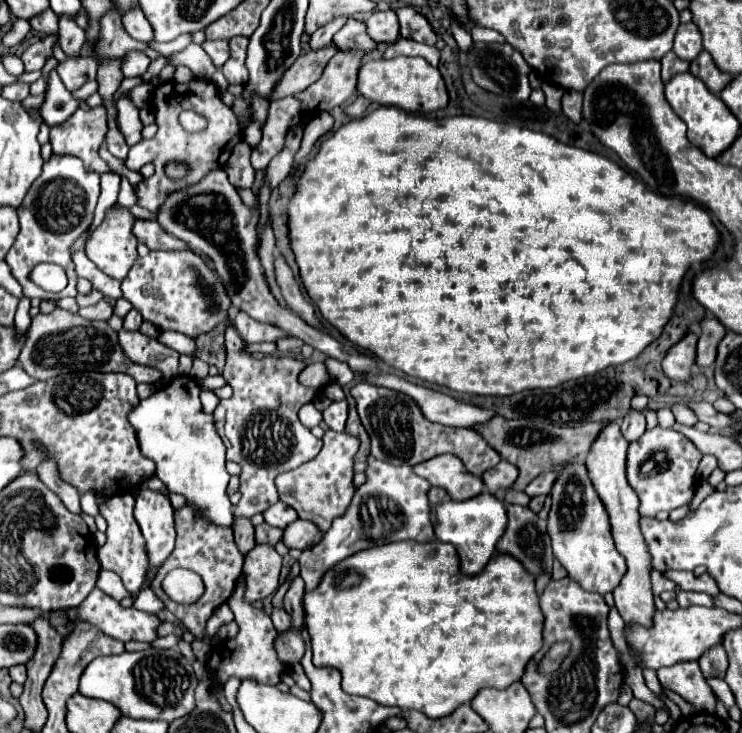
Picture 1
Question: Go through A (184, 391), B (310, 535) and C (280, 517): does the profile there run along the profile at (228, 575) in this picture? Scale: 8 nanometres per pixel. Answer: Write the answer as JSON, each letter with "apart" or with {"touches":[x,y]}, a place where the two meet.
{"A":{"touches":[206,519]},"B":"apart","C":"apart"}

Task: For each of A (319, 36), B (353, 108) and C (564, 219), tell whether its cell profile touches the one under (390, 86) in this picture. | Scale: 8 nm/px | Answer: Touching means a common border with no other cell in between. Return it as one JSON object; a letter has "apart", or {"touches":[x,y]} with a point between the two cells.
{"A":"apart","B":{"touches":[364,98]},"C":{"touches":[406,111]}}

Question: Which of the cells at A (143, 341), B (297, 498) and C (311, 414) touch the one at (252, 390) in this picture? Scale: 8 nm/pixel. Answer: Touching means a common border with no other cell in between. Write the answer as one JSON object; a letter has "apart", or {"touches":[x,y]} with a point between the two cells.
{"A":"apart","B":{"touches":[294,469]},"C":{"touches":[299,418]}}

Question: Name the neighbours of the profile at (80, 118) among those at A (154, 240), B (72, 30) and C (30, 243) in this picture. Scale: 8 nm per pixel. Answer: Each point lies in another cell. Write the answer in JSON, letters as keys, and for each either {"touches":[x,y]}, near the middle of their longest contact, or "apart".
{"A":"apart","B":"apart","C":{"touches":[79,159]}}

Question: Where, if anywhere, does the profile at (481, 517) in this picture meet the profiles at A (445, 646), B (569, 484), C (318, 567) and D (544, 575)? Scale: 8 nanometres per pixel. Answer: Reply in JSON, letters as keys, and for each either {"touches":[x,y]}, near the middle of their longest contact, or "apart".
{"A":{"touches":[459,560]},"B":"apart","C":{"touches":[431,522]},"D":{"touches":[504,529]}}

